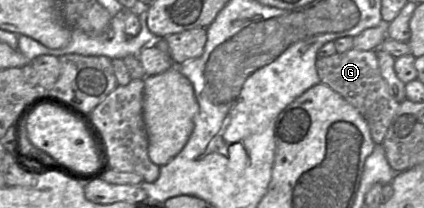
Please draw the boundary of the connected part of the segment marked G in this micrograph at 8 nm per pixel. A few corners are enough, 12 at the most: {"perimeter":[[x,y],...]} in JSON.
{"perimeter":[[376,51],[318,57],[321,83],[361,113],[381,145],[400,103]]}

